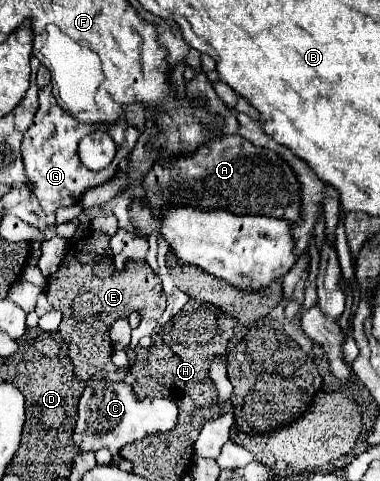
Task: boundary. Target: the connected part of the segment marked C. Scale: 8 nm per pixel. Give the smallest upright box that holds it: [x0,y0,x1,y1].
[74,378,178,452]

